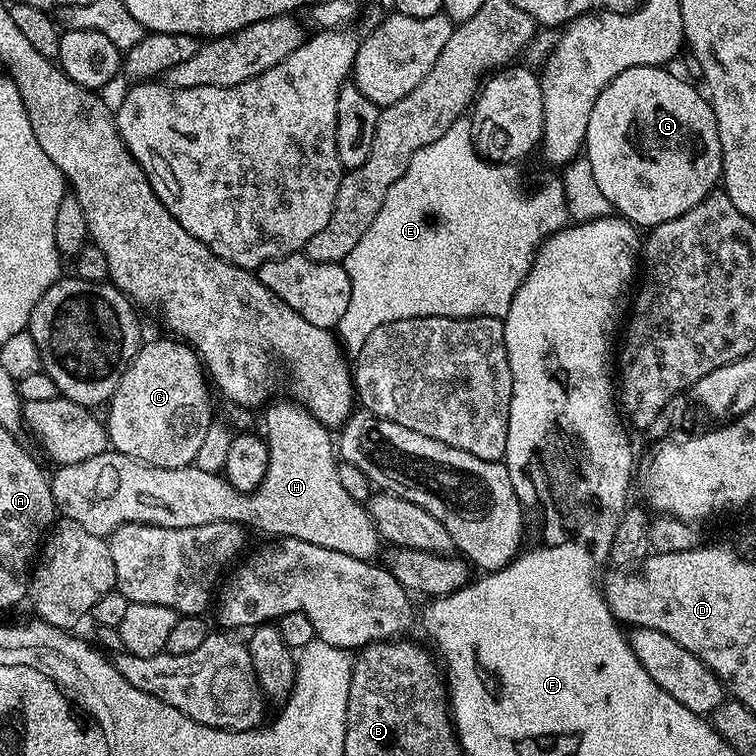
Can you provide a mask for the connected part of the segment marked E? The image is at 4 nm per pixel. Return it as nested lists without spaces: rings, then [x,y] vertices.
[[[461,118],[438,138],[438,142],[430,142],[430,146],[422,146],[410,158],[410,166],[406,166],[406,174],[390,186],[390,191],[386,193],[386,202],[382,202],[382,210],[378,210],[378,215],[374,217],[374,222],[370,222],[366,234],[362,234],[355,245],[354,250],[344,259],[344,269],[350,278],[350,303],[346,306],[346,314],[342,314],[338,325],[338,339],[349,353],[355,354],[362,350],[362,342],[378,330],[386,322],[398,322],[402,318],[426,318],[427,316],[445,316],[446,318],[470,318],[471,316],[494,316],[502,318],[510,310],[510,302],[514,302],[514,294],[518,294],[518,286],[526,278],[528,271],[532,269],[532,264],[536,261],[536,251],[540,249],[543,241],[549,236],[560,231],[569,223],[570,217],[567,210],[566,194],[563,193],[563,182],[560,178],[548,180],[541,188],[536,188],[533,192],[524,192],[520,185],[520,172],[516,164],[490,164],[476,152],[476,147],[472,145],[472,121],[468,118]]]

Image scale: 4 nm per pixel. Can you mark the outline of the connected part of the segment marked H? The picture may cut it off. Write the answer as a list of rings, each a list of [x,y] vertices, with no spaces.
[[[291,399],[288,400],[281,404],[269,403],[263,409],[265,418],[272,420],[272,440],[270,439],[266,478],[262,478],[262,482],[253,492],[234,490],[234,486],[230,486],[223,475],[212,475],[193,466],[159,468],[121,452],[109,450],[94,454],[94,458],[86,458],[86,462],[61,464],[55,469],[56,473],[51,473],[50,483],[56,511],[63,519],[78,522],[82,530],[90,530],[90,534],[105,538],[123,524],[185,528],[206,526],[210,522],[230,522],[249,529],[257,528],[260,532],[269,532],[269,537],[272,538],[298,538],[302,542],[314,542],[314,546],[322,546],[326,550],[338,550],[338,554],[350,554],[350,558],[375,561],[382,547],[380,532],[370,518],[367,507],[361,501],[350,498],[338,479],[338,452],[334,447],[333,433],[322,422],[314,419],[305,408]]]

